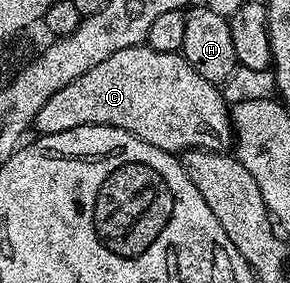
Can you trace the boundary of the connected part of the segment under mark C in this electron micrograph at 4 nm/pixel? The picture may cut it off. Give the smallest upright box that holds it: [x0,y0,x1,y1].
[34,43,234,155]

